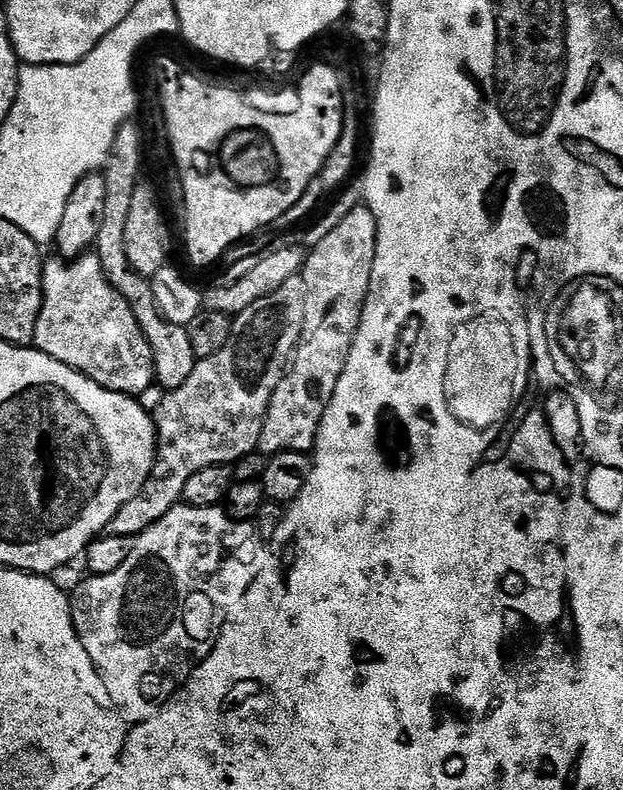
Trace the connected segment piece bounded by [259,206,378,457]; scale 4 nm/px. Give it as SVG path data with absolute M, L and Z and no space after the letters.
M361 206L350 211L350 214L346 215L346 218L343 218L322 242L312 246L307 253L302 273L306 318L290 367L285 372L280 385L274 390L274 398L264 419L259 451L264 452L265 457L275 456L277 452L311 453L315 449L316 435L320 429L324 411L332 401L332 395L338 386L338 378L342 378L342 370L346 370L346 358L350 358L354 338L360 335L360 319L368 303L370 270L374 266L376 257L377 238L378 226L374 214L371 208Z

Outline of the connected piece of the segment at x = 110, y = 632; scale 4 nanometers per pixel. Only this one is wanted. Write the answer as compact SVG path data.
M181 502L158 522L154 522L154 526L150 526L136 537L136 545L134 550L130 550L130 558L126 558L126 562L122 562L122 566L118 566L114 574L89 575L88 580L82 581L77 586L76 593L74 591L71 593L72 621L82 642L83 653L96 668L96 673L102 678L110 694L112 704L119 712L127 712L129 719L147 724L150 718L154 718L154 714L158 714L160 707L192 677L193 670L212 653L212 647L220 637L228 613L234 606L238 606L238 602L242 602L246 590L255 582L257 574L268 565L270 548L263 538L265 539L261 529L255 523L234 520L223 507L191 508L190 505Z

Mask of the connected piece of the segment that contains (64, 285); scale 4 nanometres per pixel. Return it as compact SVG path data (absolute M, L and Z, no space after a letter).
M94 254L75 260L44 260L44 301L38 316L34 347L50 358L89 376L98 386L124 396L139 398L155 381L154 358L150 342L134 318L134 310L110 286L102 262Z

